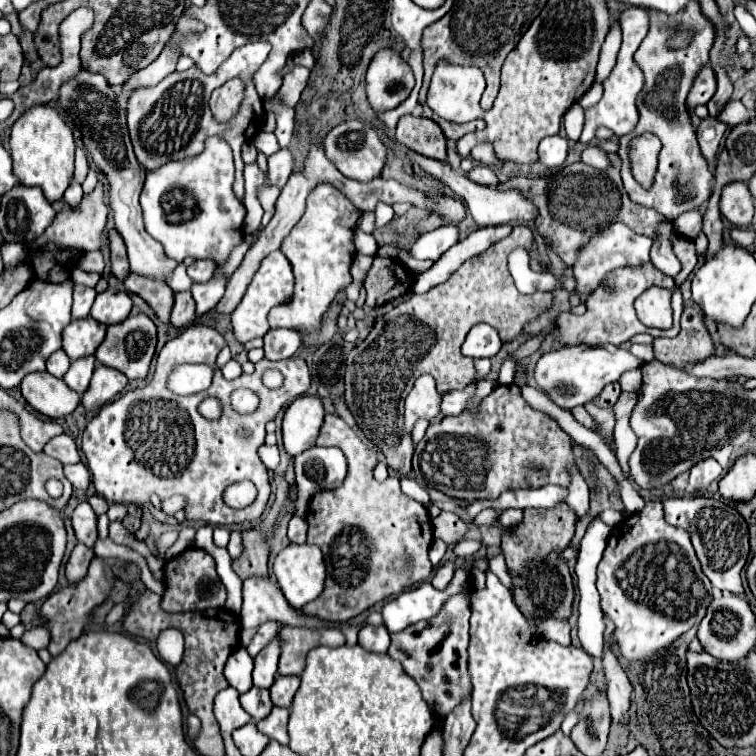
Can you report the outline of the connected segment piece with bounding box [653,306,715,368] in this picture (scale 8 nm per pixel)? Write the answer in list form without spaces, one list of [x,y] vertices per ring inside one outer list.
[[[685,306],[681,316],[681,334],[675,338],[657,338],[653,342],[655,358],[663,364],[685,368],[715,356],[715,344],[703,322],[703,312]]]

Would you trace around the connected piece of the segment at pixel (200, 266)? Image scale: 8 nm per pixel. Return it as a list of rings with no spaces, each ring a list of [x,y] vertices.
[[[195,260],[191,266],[187,266],[187,274],[195,282],[207,282],[209,280],[209,260]]]

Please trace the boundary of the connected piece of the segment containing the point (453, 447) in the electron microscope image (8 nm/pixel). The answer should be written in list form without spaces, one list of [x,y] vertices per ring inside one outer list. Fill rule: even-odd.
[[[497,386],[489,398],[481,402],[481,416],[471,418],[467,412],[441,418],[431,424],[425,438],[417,444],[413,456],[413,476],[421,486],[473,500],[495,500],[507,490],[539,488],[545,484],[569,486],[571,468],[575,466],[571,438],[559,424],[543,412],[533,410],[521,396],[519,386]],[[527,464],[541,464],[541,472],[527,470]]]

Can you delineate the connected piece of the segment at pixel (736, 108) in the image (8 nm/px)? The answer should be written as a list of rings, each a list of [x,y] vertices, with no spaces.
[[[731,100],[727,102],[727,106],[721,110],[721,114],[717,116],[719,122],[725,122],[727,126],[735,126],[739,122],[749,120],[749,114],[745,114],[745,108],[741,104],[741,100]]]

